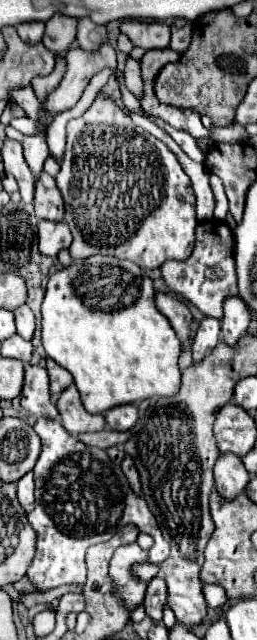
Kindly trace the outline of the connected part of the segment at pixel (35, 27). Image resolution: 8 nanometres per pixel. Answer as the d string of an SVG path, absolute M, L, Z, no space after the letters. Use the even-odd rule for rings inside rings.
M32 21L32 23L22 23L16 27L18 35L22 41L26 43L38 43L42 41L42 35L44 35L44 23L40 21Z

